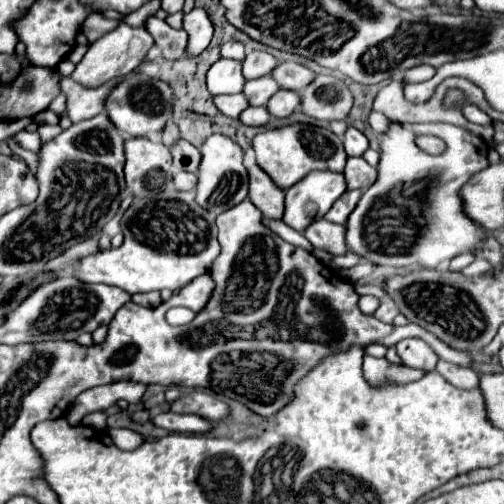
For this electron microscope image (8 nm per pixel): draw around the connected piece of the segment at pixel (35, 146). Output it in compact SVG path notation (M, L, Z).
M25 130L14 135L22 148L38 153L41 148L40 136L37 132L27 132Z

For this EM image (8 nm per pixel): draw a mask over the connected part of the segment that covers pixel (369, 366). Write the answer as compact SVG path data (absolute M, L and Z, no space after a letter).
M364 356L364 378L370 384L380 384L382 380L388 382L414 382L420 380L426 374L426 370L408 368L408 366L394 366L386 358L374 358L374 356Z

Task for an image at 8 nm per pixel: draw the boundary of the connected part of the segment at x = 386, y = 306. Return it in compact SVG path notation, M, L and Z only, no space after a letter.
M384 298L382 300L382 304L380 304L380 308L376 310L376 318L380 320L380 322L386 322L386 324L392 324L392 320L394 320L394 316L398 314L398 306L390 300L390 298Z

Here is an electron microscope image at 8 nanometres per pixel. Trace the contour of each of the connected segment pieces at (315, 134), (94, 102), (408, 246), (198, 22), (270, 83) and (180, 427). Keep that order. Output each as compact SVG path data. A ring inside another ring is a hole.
M292 124L276 130L266 130L254 138L254 152L258 166L274 180L274 184L282 190L288 190L298 180L302 180L308 172L314 170L330 170L342 172L346 164L346 152L342 140L330 130L308 126L308 124Z
M62 76L60 90L68 96L68 116L72 122L88 120L104 110L104 98L108 96L114 82L104 84L100 88L84 88L76 82L72 82L70 76Z
M390 124L388 132L384 132L380 138L378 180L364 192L362 200L354 208L354 214L350 214L346 222L348 250L358 254L360 258L370 260L376 266L394 268L410 264L436 268L444 260L452 260L458 254L478 250L482 246L482 228L462 212L462 200L458 192L472 174L484 170L486 166L488 144L464 128L452 124ZM420 134L434 134L442 138L448 144L446 152L442 156L430 156L424 150L420 150L414 142L414 138Z
M194 8L192 12L184 14L184 30L188 32L188 56L202 54L208 48L214 32L212 22L202 8Z
M264 76L256 80L248 80L244 86L244 96L252 106L266 106L272 94L276 94L278 90L280 90L278 82L272 76Z
M164 412L154 418L154 424L168 430L168 432L184 432L184 434L204 434L214 428L210 420L202 420L200 416L190 414L176 414L176 412Z

